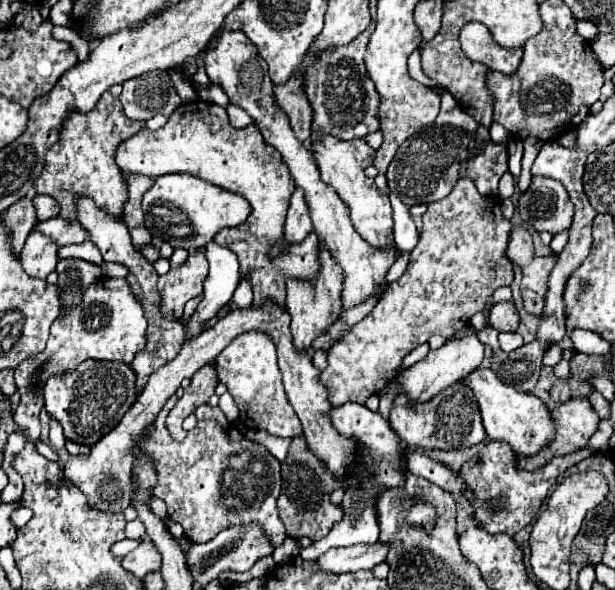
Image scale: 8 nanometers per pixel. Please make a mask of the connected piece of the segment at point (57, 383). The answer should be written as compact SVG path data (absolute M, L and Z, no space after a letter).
M85 360L75 372L59 378L49 378L45 384L45 410L65 430L65 438L75 444L91 446L101 440L131 408L139 392L135 388L135 372L123 362L101 362Z

